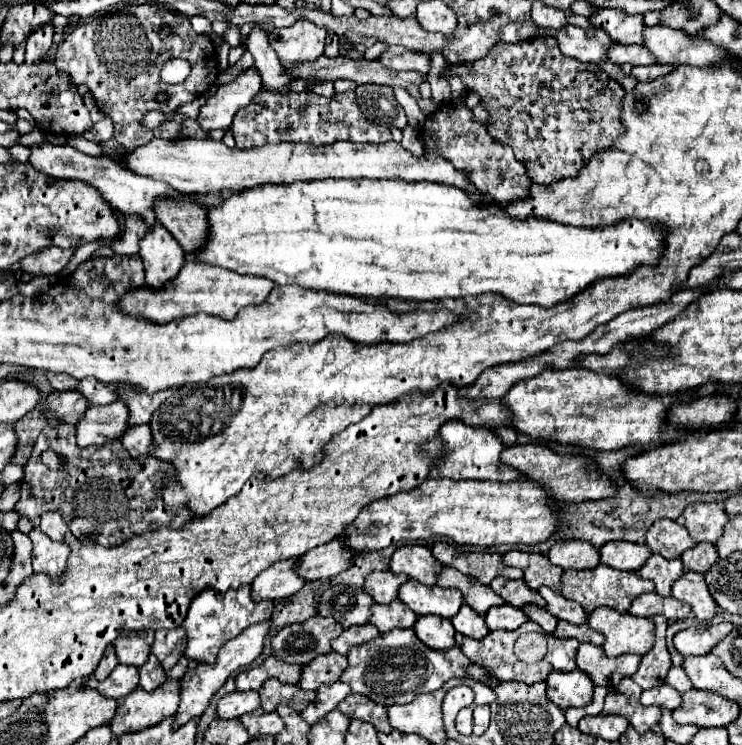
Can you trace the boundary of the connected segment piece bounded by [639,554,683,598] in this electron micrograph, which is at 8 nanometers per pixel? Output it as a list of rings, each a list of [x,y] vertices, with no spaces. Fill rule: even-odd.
[[[653,554],[647,564],[639,570],[639,574],[647,580],[651,580],[657,588],[657,594],[661,596],[671,596],[671,586],[677,578],[681,578],[683,574],[683,562],[679,558],[673,560],[665,560],[657,554]]]

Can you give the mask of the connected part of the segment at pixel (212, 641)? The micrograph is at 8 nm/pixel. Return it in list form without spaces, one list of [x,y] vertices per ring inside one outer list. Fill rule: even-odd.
[[[249,584],[239,586],[235,590],[227,590],[223,598],[217,598],[213,590],[203,590],[197,598],[193,598],[193,608],[189,610],[183,622],[183,628],[187,630],[185,658],[213,664],[225,642],[237,638],[247,626],[267,620],[271,614],[273,614],[273,602],[253,602]]]

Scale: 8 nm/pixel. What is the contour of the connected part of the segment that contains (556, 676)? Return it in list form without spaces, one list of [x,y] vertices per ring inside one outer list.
[[[581,670],[573,672],[551,672],[547,682],[547,696],[553,700],[559,708],[569,708],[569,706],[587,706],[593,696],[593,682],[587,674]]]

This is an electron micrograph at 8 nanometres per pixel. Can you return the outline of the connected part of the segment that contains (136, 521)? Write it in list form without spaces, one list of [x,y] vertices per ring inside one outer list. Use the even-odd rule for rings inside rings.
[[[57,422],[57,426],[47,426],[39,434],[39,438],[33,446],[33,454],[23,470],[25,470],[25,476],[21,480],[21,498],[15,504],[15,510],[23,516],[29,516],[31,520],[39,520],[41,514],[45,514],[49,510],[63,512],[63,518],[67,520],[73,536],[81,544],[91,542],[91,544],[101,544],[101,546],[117,546],[117,544],[125,542],[127,538],[133,538],[147,530],[153,530],[159,526],[179,528],[185,522],[189,522],[189,518],[193,518],[189,514],[189,510],[185,510],[185,506],[165,506],[163,504],[161,484],[165,486],[165,478],[169,476],[169,472],[173,472],[173,474],[177,472],[177,470],[173,470],[173,466],[169,466],[169,462],[161,462],[151,456],[131,458],[121,442],[81,448],[81,446],[77,446],[77,436],[73,434],[73,426],[69,426],[67,422]],[[43,450],[55,450],[57,454],[63,454],[67,458],[67,468],[63,472],[53,472],[47,466],[43,466],[43,462],[41,462]]]

